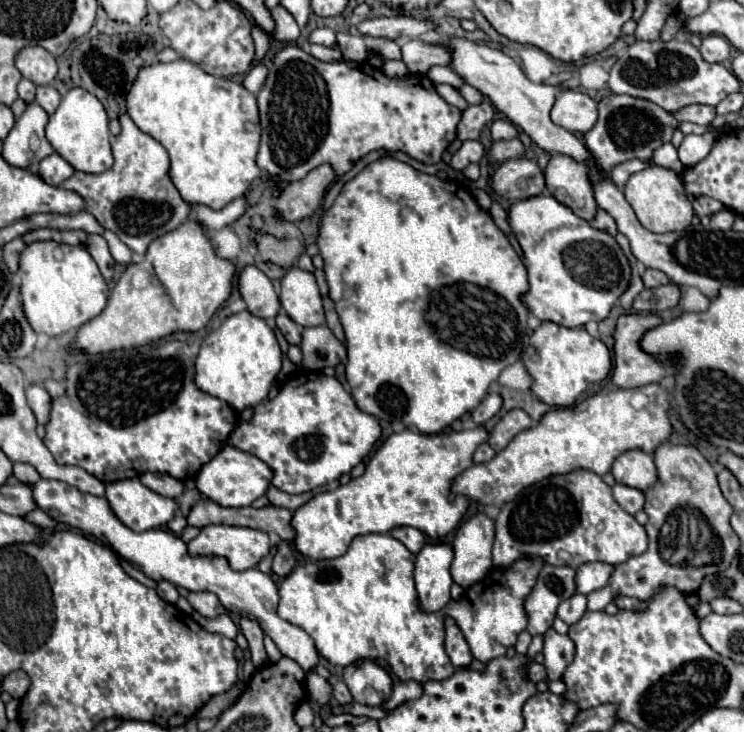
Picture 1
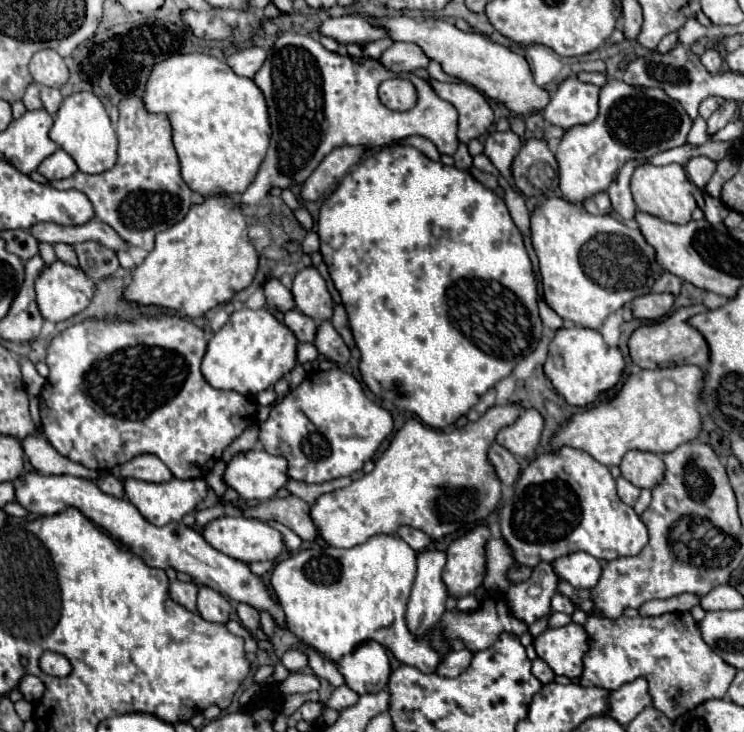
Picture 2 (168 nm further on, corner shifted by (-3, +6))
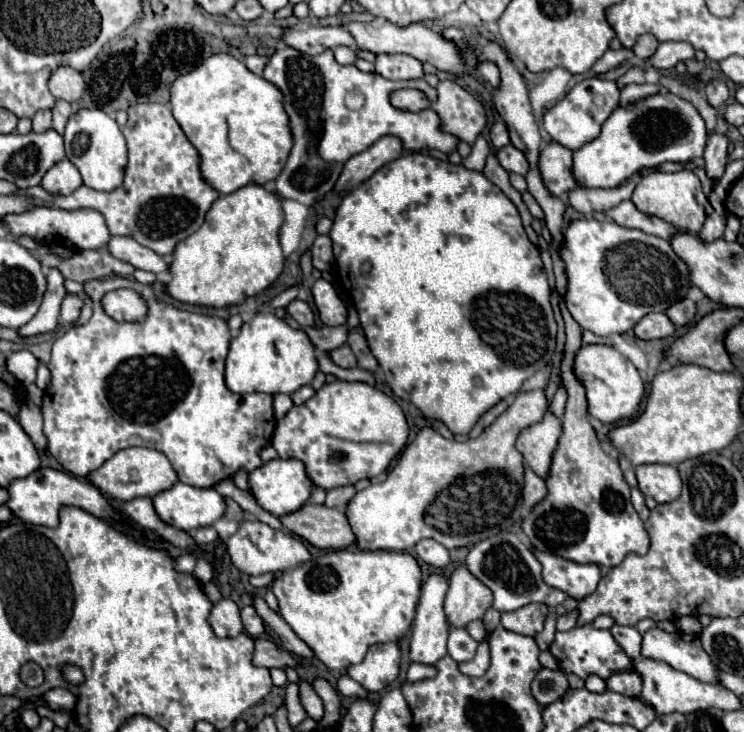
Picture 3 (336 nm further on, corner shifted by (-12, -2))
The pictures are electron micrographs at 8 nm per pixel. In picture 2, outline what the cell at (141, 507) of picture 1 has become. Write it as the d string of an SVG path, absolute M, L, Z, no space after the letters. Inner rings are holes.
M123 478L123 488L125 488L125 496L129 498L129 502L141 512L141 516L149 524L165 526L169 522L181 522L185 514L195 510L195 506L203 500L207 492L207 482L203 478L193 478L193 480L173 478L171 482L153 484L153 482L143 482L137 478Z

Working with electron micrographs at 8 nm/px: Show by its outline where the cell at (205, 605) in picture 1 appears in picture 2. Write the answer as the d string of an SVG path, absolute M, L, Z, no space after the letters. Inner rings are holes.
M199 586L199 594L197 594L197 608L201 618L205 618L207 622L219 622L225 624L229 618L229 602L227 598L223 598L219 592L207 588L207 586Z

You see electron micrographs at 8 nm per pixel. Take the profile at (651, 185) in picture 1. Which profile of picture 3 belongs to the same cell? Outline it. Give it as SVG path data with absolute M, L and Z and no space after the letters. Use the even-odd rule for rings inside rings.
M680 170L680 172L654 172L650 176L644 176L632 194L632 202L634 206L650 216L658 216L662 220L666 220L668 224L680 228L680 230L688 230L688 232L700 232L700 228L704 226L706 220L706 204L708 198L702 192L700 180L696 178L694 172L688 170Z

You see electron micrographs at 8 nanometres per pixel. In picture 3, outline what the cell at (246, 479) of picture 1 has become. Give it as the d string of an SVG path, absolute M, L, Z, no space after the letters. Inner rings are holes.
M276 458L276 460L266 462L264 466L250 472L248 484L250 484L250 492L258 500L258 504L274 516L284 516L284 514L292 514L292 512L300 510L308 502L312 488L314 488L312 480L306 474L304 462L296 460L296 458L290 458L290 460Z

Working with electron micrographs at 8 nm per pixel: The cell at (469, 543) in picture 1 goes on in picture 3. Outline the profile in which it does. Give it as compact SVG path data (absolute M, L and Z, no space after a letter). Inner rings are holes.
M460 566L450 576L450 588L446 592L444 612L450 628L466 628L472 620L480 620L492 606L492 592L468 574L466 566Z

